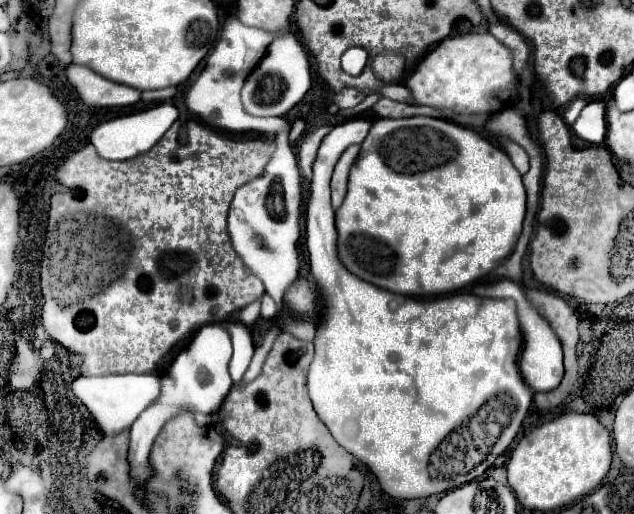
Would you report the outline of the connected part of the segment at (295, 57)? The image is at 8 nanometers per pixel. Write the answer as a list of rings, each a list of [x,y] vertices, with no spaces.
[[[289,34],[289,38],[277,38],[269,46],[259,66],[255,66],[255,70],[249,74],[243,86],[241,92],[243,108],[251,116],[285,116],[291,108],[295,108],[303,100],[311,84],[313,80],[311,80],[309,54],[305,52],[303,44],[293,34]]]

